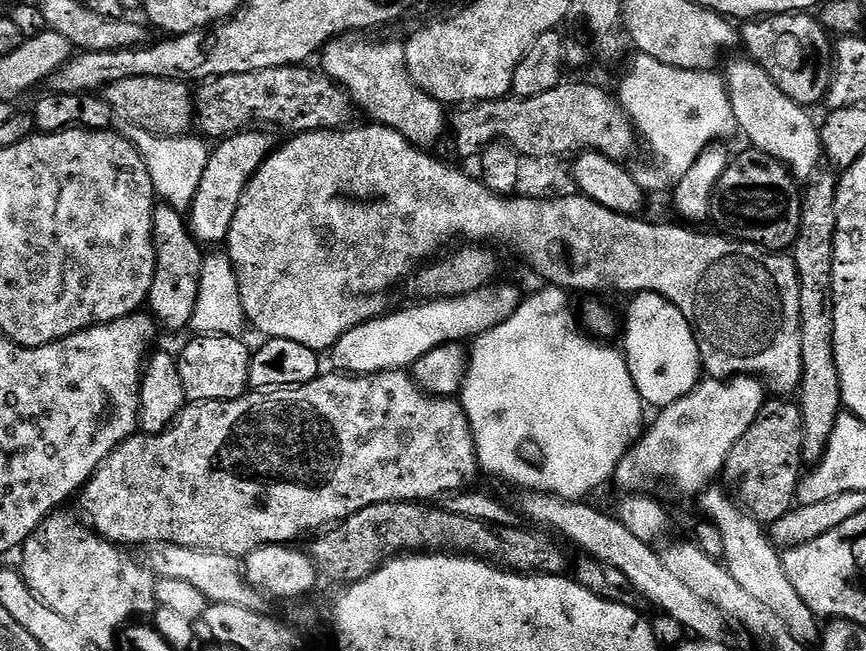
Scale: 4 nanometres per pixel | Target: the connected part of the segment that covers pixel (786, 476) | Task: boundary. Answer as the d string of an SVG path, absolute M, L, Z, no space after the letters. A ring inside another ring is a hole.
M772 398L762 406L760 417L750 430L738 438L734 450L730 450L730 458L726 458L722 473L723 487L761 525L771 526L792 511L797 503L797 488L804 464L803 441L799 403L788 398Z

